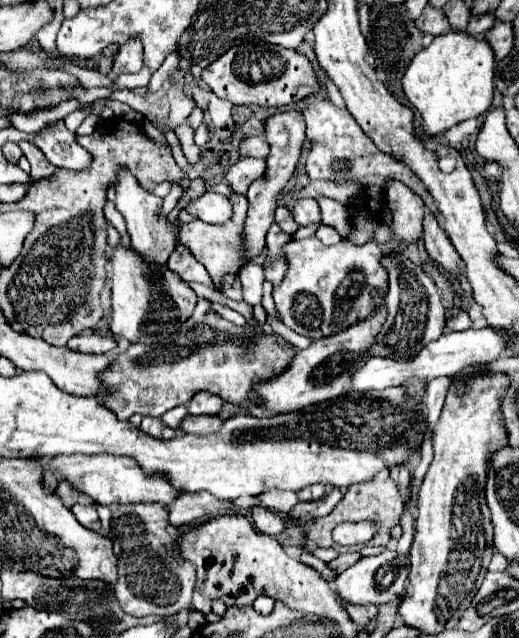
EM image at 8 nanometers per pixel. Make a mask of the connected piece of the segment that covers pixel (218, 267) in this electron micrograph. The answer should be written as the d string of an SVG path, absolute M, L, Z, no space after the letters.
M232 195L230 201L234 205L234 215L224 225L208 225L200 219L194 219L190 223L184 223L182 231L180 231L180 243L184 247L188 247L190 253L196 257L196 261L200 261L206 267L206 271L212 277L212 283L214 283L216 289L222 289L222 277L224 275L240 271L242 259L244 259L242 233L244 233L244 219L246 219L248 201L246 201L244 195Z

